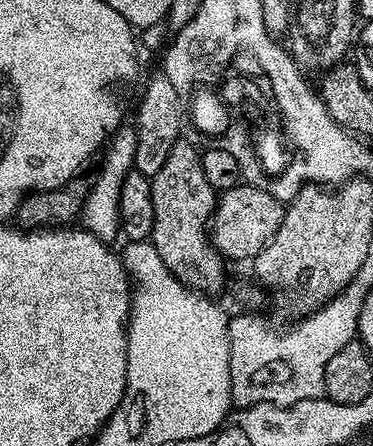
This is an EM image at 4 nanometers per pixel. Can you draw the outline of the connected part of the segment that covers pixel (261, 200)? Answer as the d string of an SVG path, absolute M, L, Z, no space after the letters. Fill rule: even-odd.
M242 183L236 185L233 189L226 189L218 196L217 207L213 211L213 219L211 222L211 240L213 246L221 253L221 256L233 261L245 261L257 257L259 251L263 251L263 247L267 247L267 243L271 243L271 239L275 235L275 231L279 231L279 223L283 223L283 215L286 206L275 197L268 194L267 191L261 190L250 184Z

